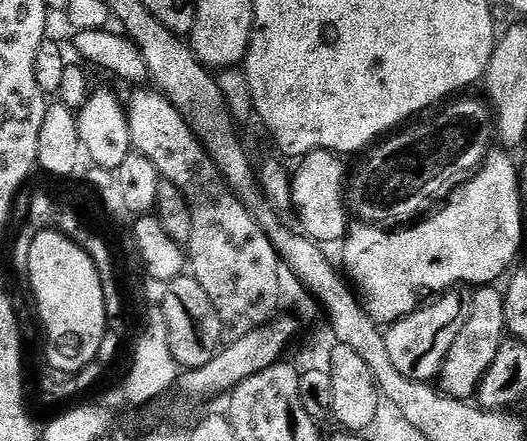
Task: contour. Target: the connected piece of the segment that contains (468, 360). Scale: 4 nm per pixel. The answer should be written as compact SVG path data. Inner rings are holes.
M482 284L474 294L474 303L469 303L464 320L451 323L454 343L442 365L440 389L450 398L470 400L477 395L478 384L484 372L492 368L496 352L500 352L506 329L506 299L503 291L494 284Z

